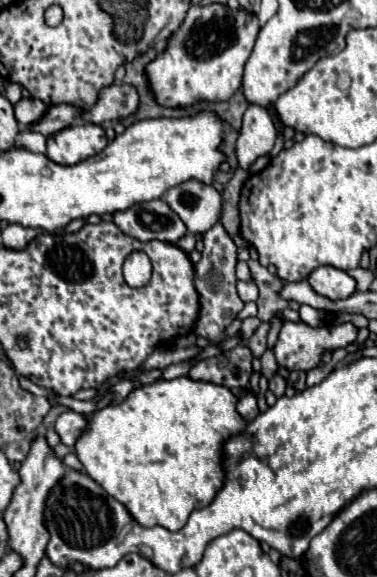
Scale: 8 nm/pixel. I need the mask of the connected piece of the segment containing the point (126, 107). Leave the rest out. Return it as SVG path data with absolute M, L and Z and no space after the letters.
M110 85L100 91L100 99L92 109L82 113L90 123L102 125L108 121L120 121L130 113L136 113L140 107L140 97L134 85Z

